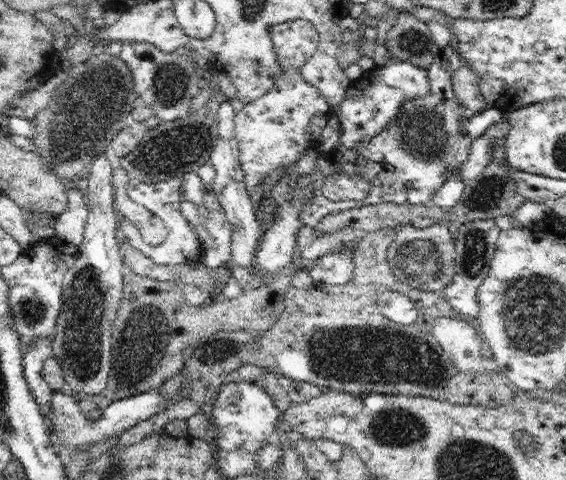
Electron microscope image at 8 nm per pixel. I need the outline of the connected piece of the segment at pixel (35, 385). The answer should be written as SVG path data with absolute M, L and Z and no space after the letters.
M49 336L45 340L37 340L33 344L29 344L27 352L22 354L24 360L23 376L25 376L29 389L34 393L39 409L43 413L43 420L47 426L47 432L52 436L52 428L50 428L50 410L51 398L54 392L48 386L43 378L43 366L45 359L49 359L52 355L52 341L54 338Z

